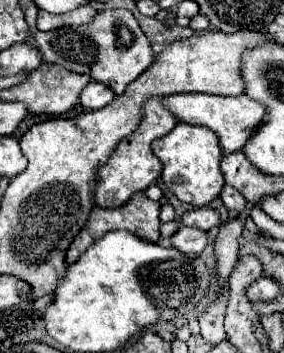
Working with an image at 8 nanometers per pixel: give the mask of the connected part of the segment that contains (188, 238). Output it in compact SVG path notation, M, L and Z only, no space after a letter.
M178 227L178 231L170 237L172 241L172 247L178 249L180 253L188 253L188 255L194 255L194 253L200 253L204 251L206 243L208 243L208 235L204 231L198 231L194 227Z

